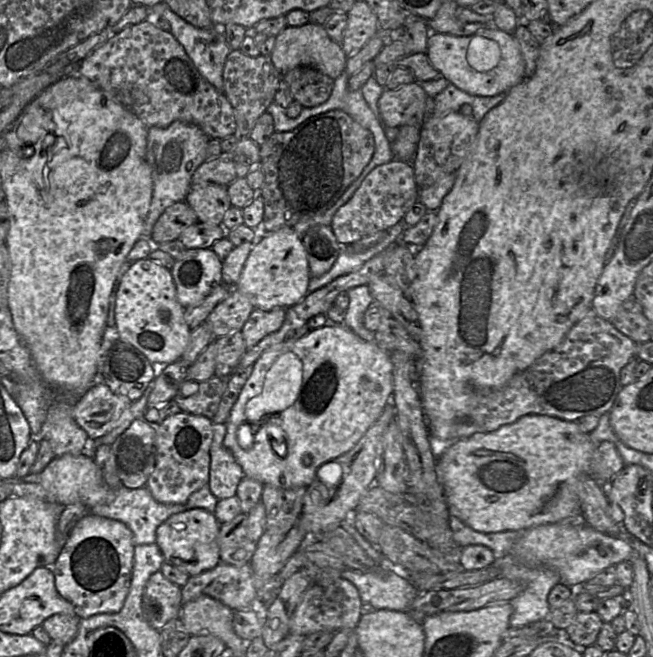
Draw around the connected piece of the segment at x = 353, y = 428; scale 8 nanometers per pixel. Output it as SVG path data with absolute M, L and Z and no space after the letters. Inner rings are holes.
M327 324L321 328L311 330L306 336L298 340L285 340L262 353L255 362L249 378L230 411L229 418L226 422L226 434L223 445L232 453L236 462L241 466L245 477L256 480L263 485L272 485L283 489L295 489L299 487L308 488L316 480L317 472L323 465L336 460L355 447L368 429L379 419L385 407L391 402L393 393L393 364L390 355L381 349L375 342L363 340L345 326L345 324ZM253 415L264 415L264 417L268 418L266 418L262 425L252 433L253 444L251 448L243 449L238 443L237 434L238 431L240 431L243 437L247 437L249 428L242 427L242 424L247 423L247 419L250 419ZM273 443L283 443L286 445L286 455L284 457L280 457L276 454Z

